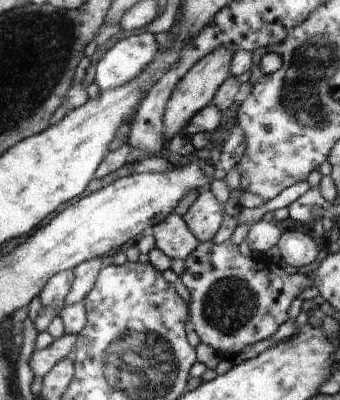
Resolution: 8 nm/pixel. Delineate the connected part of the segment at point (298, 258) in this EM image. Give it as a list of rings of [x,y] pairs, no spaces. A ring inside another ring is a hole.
[[[297,230],[283,231],[277,246],[280,256],[287,264],[303,269],[312,267],[321,250],[311,235]]]

